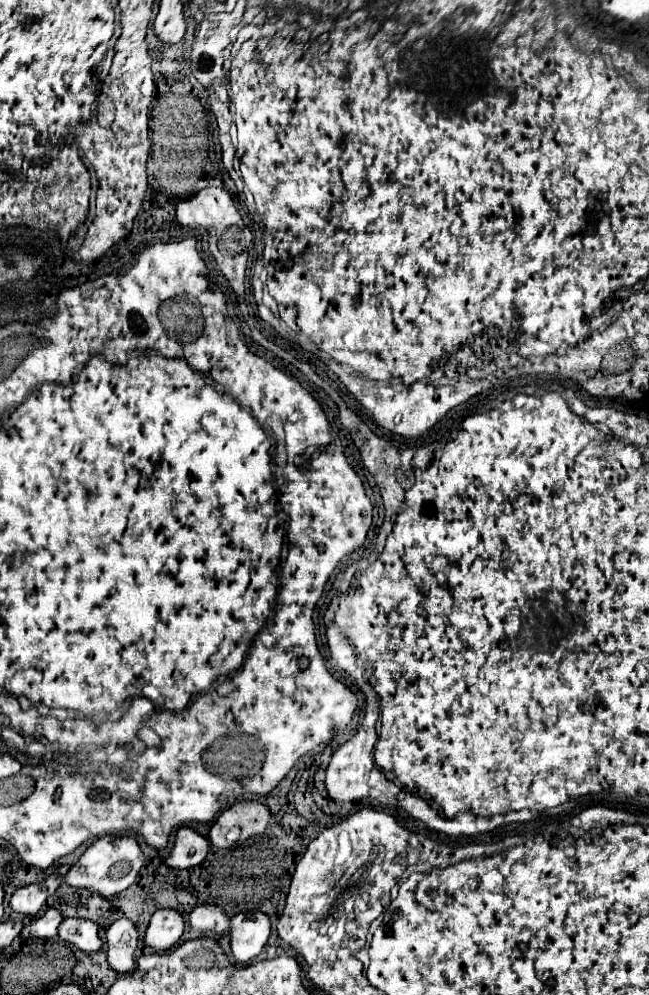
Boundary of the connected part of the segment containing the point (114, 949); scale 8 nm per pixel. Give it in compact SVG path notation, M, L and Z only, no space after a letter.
M118 919L106 929L106 947L108 947L108 965L126 973L134 967L134 949L138 943L138 929L130 919Z

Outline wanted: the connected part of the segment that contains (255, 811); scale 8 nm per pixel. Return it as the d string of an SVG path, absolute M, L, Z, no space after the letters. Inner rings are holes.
M238 801L230 809L226 809L216 823L212 825L208 839L214 847L228 847L226 833L232 827L240 827L240 841L246 841L254 835L262 835L270 821L270 811L266 805L258 801Z

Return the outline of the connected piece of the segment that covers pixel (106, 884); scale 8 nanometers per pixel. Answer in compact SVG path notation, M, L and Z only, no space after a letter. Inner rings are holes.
M106 835L106 837L100 837L98 841L94 841L82 853L82 857L68 869L64 881L76 889L88 889L102 897L112 897L116 893L126 891L134 883L142 865L144 865L144 855L134 839Z

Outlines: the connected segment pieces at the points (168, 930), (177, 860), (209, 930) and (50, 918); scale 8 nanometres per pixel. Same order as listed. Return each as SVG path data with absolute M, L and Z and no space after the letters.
M160 909L152 915L144 933L144 945L156 951L172 949L184 933L184 919L174 909Z
M182 827L176 833L176 843L172 853L166 859L166 865L172 869L188 869L188 867L200 865L208 855L208 849L210 849L210 843L202 835L198 835L190 827Z
M198 905L190 913L188 923L192 929L202 931L204 935L222 935L230 927L228 917L216 905Z
M50 907L40 919L36 919L32 925L28 925L26 929L22 929L20 937L22 939L52 939L58 933L60 921L62 921L60 911L56 911L54 907Z

